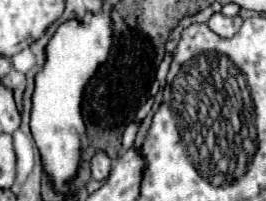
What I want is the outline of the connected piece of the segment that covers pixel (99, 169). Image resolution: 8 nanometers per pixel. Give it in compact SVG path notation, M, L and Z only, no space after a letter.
M97 152L91 160L91 176L99 182L103 182L111 172L111 160L107 158L105 152Z

